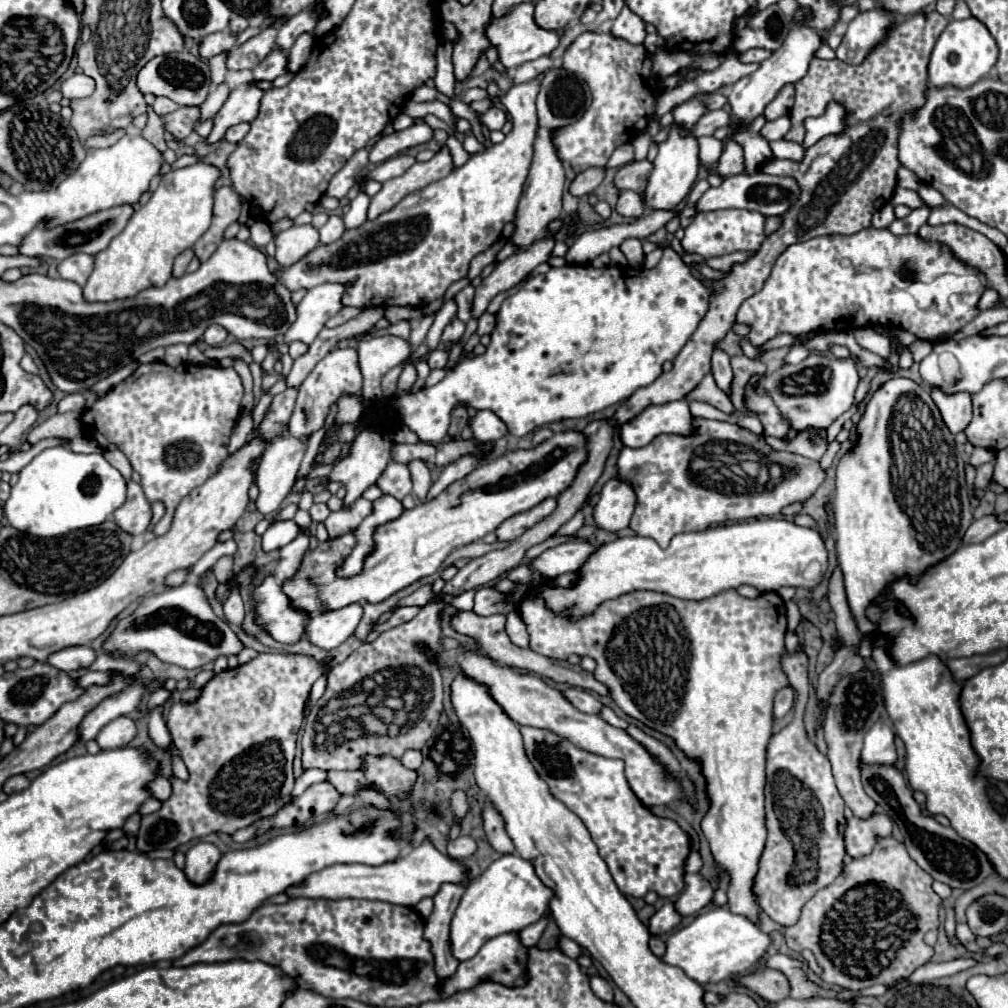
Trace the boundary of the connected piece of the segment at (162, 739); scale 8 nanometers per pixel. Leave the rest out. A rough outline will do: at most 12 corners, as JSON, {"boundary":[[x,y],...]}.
{"boundary":[[161,708],[149,716],[149,738],[159,750],[171,750]]}

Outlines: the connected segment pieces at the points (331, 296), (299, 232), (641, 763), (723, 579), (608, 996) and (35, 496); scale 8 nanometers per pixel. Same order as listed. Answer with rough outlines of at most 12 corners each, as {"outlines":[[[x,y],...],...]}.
{"outlines":[[[349,284],[315,286],[297,304],[285,340],[311,344],[343,310]],[[311,224],[277,236],[275,260],[291,266],[317,248]],[[465,650],[459,670],[521,726],[619,758],[645,806],[677,806],[669,778],[625,730],[583,714],[541,678]],[[761,518],[599,546],[571,586],[515,584],[579,620],[637,590],[705,600],[815,588],[813,528]],[[589,976],[597,998],[613,1000],[613,988],[603,976]],[[43,450],[3,504],[53,538],[105,522],[125,478],[103,452]]]}

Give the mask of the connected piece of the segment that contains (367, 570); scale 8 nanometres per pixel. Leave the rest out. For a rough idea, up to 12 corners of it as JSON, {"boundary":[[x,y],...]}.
{"boundary":[[585,436],[477,466],[377,526],[357,576],[355,532],[281,584],[291,608],[377,604],[447,554],[559,496]]}

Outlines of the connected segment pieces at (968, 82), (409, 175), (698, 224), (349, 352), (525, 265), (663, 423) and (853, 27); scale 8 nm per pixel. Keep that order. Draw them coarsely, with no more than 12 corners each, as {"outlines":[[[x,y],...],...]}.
{"outlines":[[[977,18],[939,36],[929,84],[969,88],[989,76],[997,44]],[[447,148],[387,180],[371,198],[367,220],[395,208],[405,196],[445,178]],[[699,212],[681,246],[703,258],[755,252],[765,216]],[[333,348],[299,386],[289,434],[323,428],[339,396],[361,396],[355,348]],[[547,236],[517,250],[475,288],[471,316],[485,314],[499,292],[517,286],[541,262]],[[683,400],[649,406],[619,428],[629,448],[691,434]],[[883,10],[857,14],[849,22],[837,58],[863,62],[881,42],[893,16]]]}

